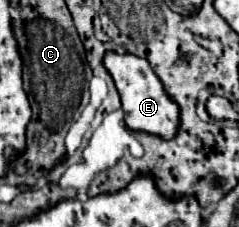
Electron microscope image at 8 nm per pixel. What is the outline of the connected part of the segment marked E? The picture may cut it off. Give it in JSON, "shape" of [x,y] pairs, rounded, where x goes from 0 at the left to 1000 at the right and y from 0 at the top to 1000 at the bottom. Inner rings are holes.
{"shape":[[[448,229],[431,247],[431,282],[448,317],[464,326],[490,379],[490,405],[506,423],[506,458],[523,485],[523,546],[548,573],[607,573],[674,608],[724,608],[749,555],[749,476],[690,414],[682,370],[657,344],[657,326],[640,317],[632,282],[607,256],[582,256],[556,238],[490,238],[490,229]]]}

